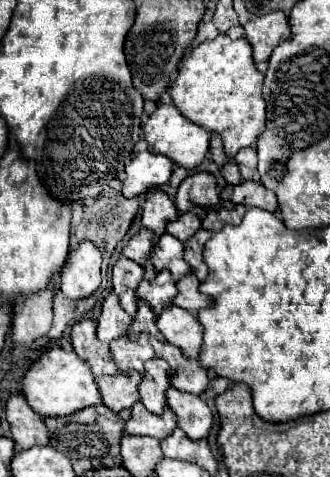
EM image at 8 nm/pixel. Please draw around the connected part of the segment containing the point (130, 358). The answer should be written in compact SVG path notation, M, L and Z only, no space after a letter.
M141 333L135 341L131 341L129 337L119 337L117 341L113 341L113 345L109 345L109 349L113 353L113 359L115 359L117 367L123 373L129 373L129 371L135 369L143 375L145 363L155 359L155 353L151 349L147 333Z

